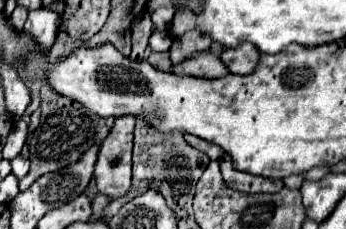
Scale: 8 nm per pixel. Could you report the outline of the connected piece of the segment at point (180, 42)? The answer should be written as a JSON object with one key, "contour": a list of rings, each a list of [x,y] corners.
{"contour":[[[191,30],[191,32],[183,34],[181,38],[173,40],[173,46],[169,50],[171,52],[171,62],[179,64],[179,62],[183,62],[189,56],[195,56],[195,54],[199,54],[203,50],[209,50],[211,46],[213,46],[211,38],[195,32],[195,30]]]}

